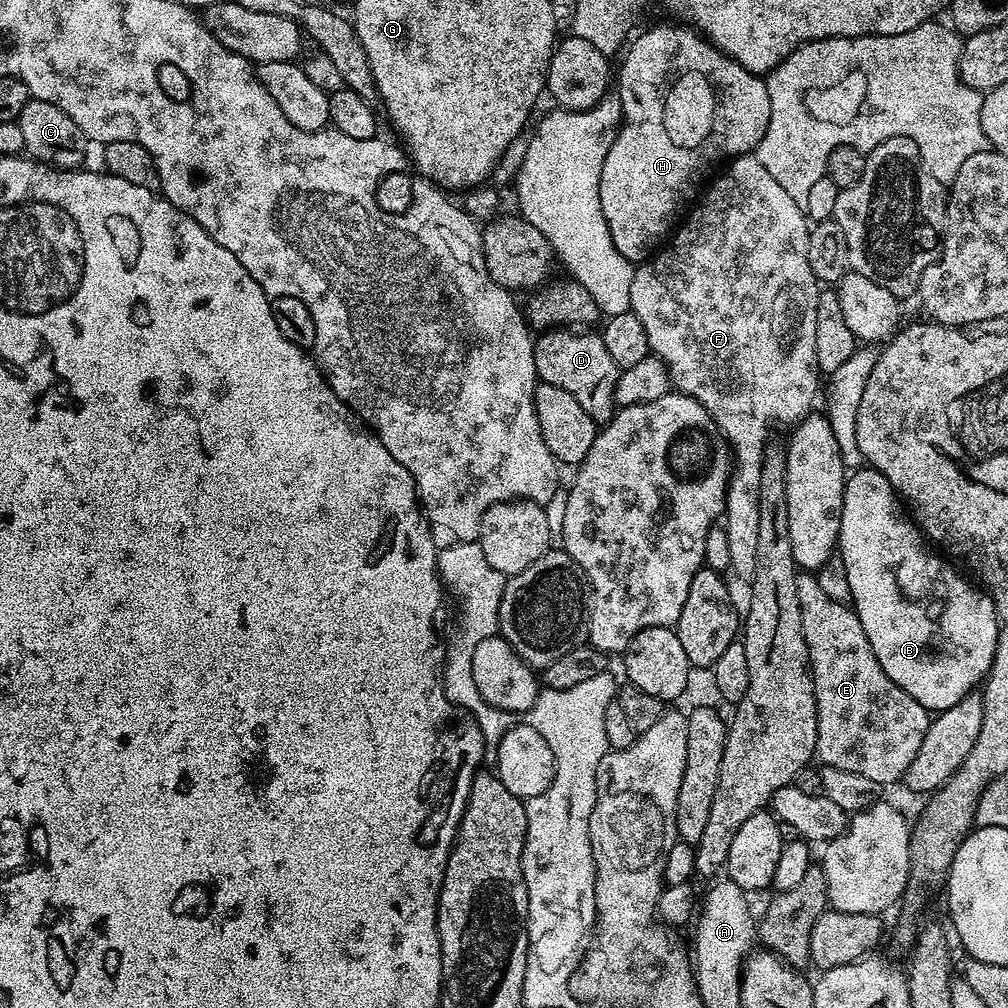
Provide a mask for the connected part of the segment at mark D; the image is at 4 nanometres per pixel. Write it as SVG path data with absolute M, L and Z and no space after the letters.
M568 328L544 330L535 337L532 349L537 377L543 383L566 390L577 400L578 406L582 406L582 410L590 414L590 418L597 426L603 426L617 411L614 390L622 370L606 351L603 335L599 331L592 331L596 330Z

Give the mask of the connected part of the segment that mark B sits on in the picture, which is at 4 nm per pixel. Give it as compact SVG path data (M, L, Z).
M861 466L845 479L838 554L844 559L846 578L850 582L851 603L855 607L856 617L862 622L862 630L866 630L866 638L874 650L874 658L878 658L878 666L882 666L882 670L886 670L886 675L890 678L890 682L902 686L902 690L906 690L906 694L910 694L910 698L917 700L923 708L943 710L954 706L954 702L961 700L967 692L973 691L987 677L990 666L994 662L994 650L998 646L998 634L1000 633L1002 621L997 616L996 604L987 591L981 590L971 579L968 579L969 581L963 580L947 564L949 561L943 555L940 555L941 557L935 556L931 550L933 551L926 543L925 537L914 523L911 515L906 511L905 505L902 503L898 493L893 490L890 482L877 468Z

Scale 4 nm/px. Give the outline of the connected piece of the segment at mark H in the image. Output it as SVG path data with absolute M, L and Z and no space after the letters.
M671 23L646 29L623 53L620 72L618 68L618 95L624 118L614 146L610 146L606 162L602 162L600 201L606 224L610 226L610 238L614 238L618 254L633 262L649 259L657 247L655 244L677 227L682 213L697 195L695 176L699 172L719 160L728 162L755 153L766 134L766 126L770 126L770 94L765 77L746 70L746 66L727 56L721 48L715 48L695 28Z

